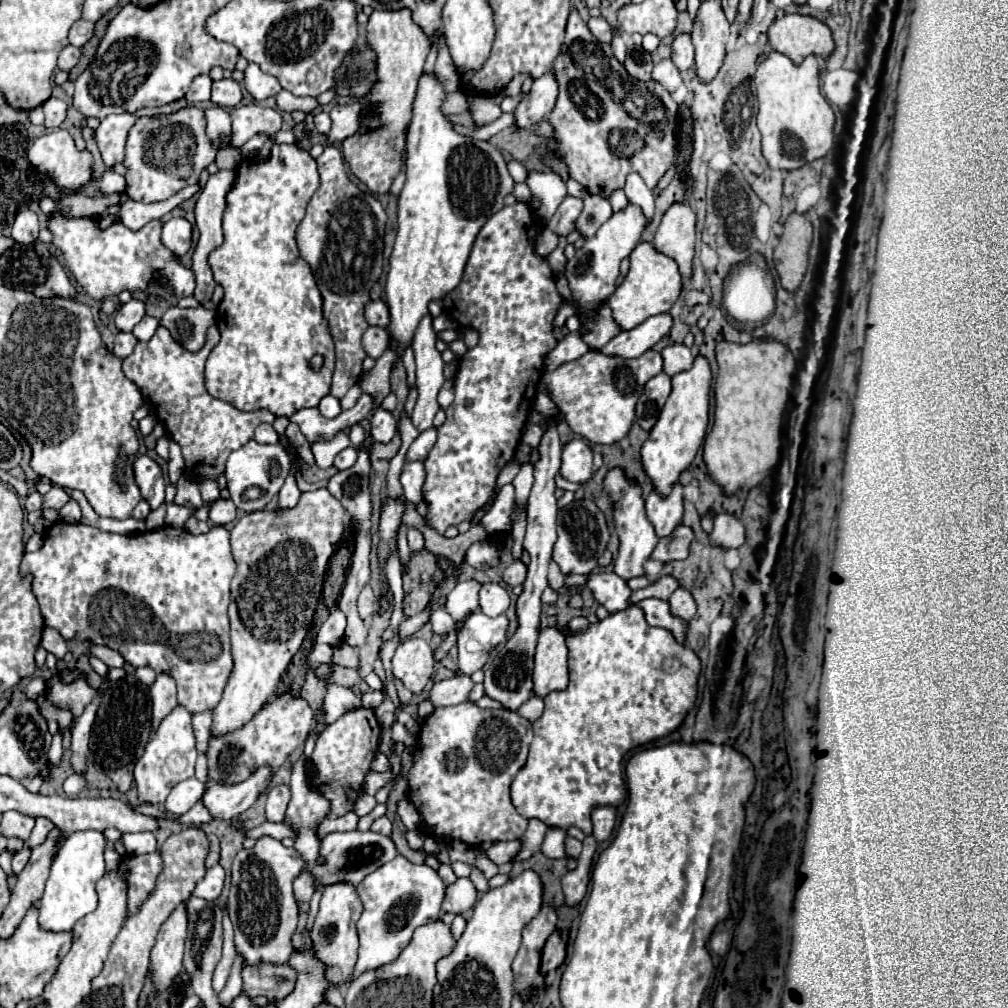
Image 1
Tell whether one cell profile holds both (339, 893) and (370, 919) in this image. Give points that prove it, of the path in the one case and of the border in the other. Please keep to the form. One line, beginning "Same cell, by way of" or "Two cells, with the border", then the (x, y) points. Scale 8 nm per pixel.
Two cells, with the border (353, 977), (360, 944), (356, 923), (359, 921), (364, 910), (363, 901), (359, 898), (357, 887)

